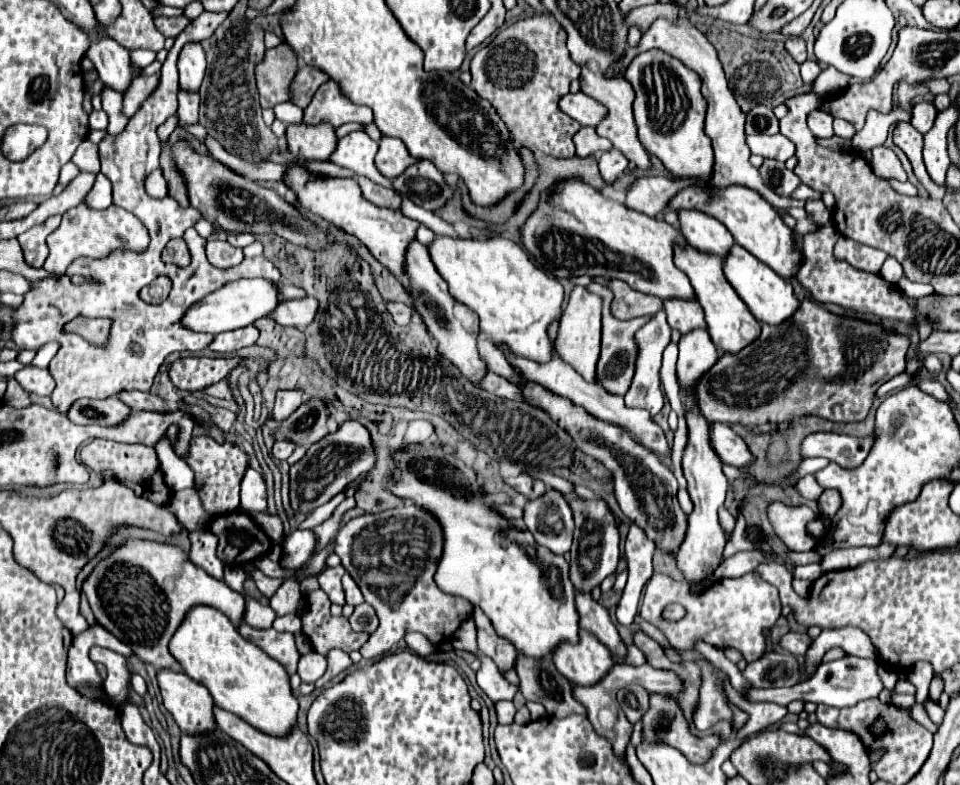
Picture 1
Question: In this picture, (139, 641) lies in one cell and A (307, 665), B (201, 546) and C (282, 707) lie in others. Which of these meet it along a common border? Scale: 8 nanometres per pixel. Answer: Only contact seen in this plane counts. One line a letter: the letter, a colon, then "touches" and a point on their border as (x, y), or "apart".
A: apart
B: touches (202, 567)
C: touches (183, 619)

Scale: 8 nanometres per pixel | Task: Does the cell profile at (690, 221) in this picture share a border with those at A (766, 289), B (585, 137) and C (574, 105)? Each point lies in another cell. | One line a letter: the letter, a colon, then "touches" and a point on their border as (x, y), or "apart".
A: touches (729, 250)
B: apart
C: apart

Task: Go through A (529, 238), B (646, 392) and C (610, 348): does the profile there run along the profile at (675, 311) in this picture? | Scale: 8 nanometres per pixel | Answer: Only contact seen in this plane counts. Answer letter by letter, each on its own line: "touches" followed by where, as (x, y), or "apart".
A: touches (678, 298)
B: touches (666, 319)
C: apart

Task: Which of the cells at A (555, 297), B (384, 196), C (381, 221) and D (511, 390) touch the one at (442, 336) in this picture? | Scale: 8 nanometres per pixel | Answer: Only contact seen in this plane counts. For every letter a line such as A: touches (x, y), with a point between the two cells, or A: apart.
A: touches (450, 293)
B: apart
C: touches (404, 257)
D: touches (482, 378)

